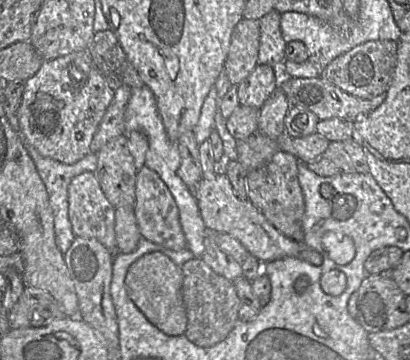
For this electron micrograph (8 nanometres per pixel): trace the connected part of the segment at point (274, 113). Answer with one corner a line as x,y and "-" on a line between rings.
277,87
259,109
257,131
271,139
277,139
285,132
285,116
290,107
285,93

